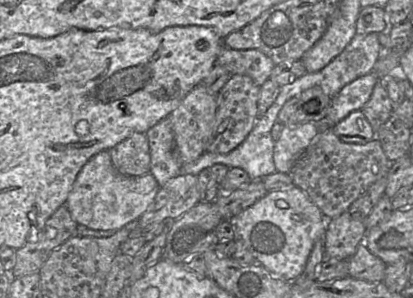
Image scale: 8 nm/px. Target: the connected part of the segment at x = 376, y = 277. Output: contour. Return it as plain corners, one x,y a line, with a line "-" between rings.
360,244
356,253
348,260
350,277
368,282
384,280
387,265
364,244

